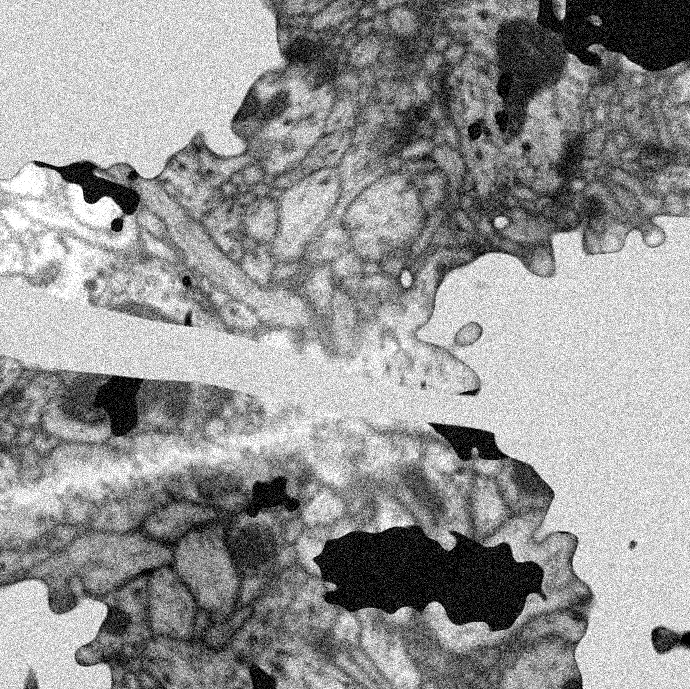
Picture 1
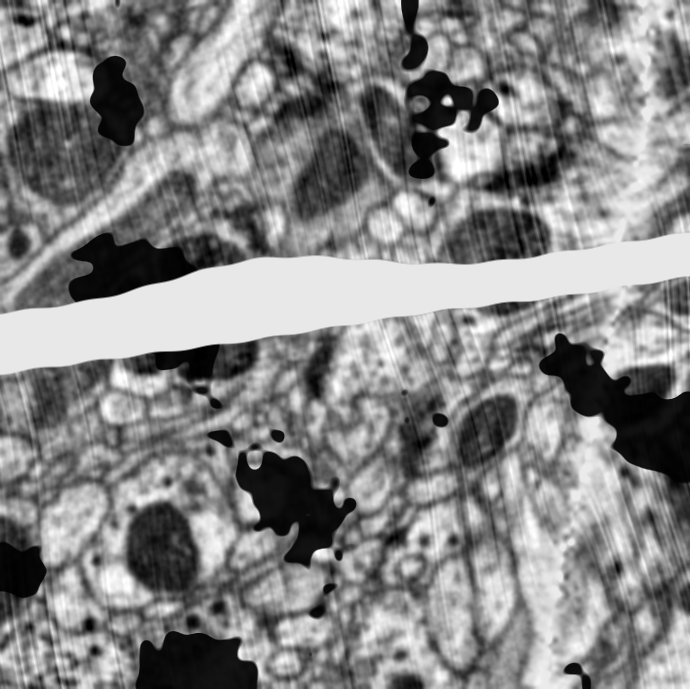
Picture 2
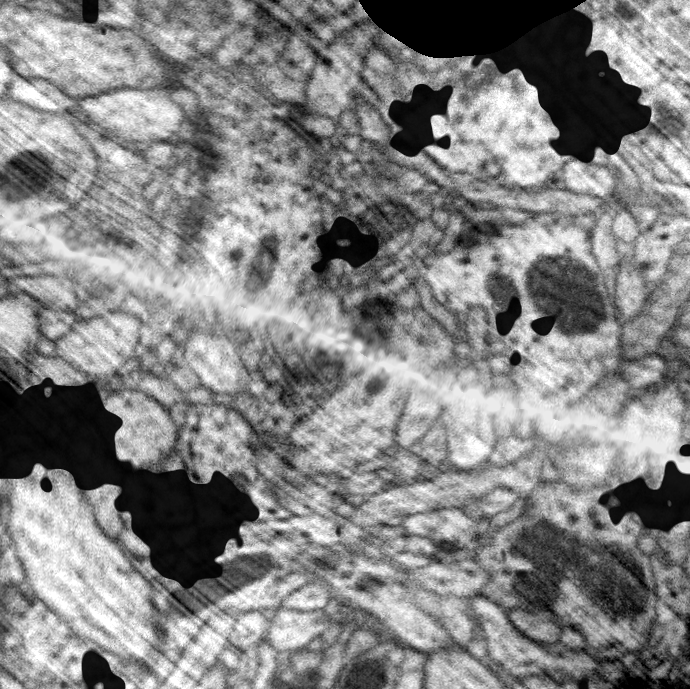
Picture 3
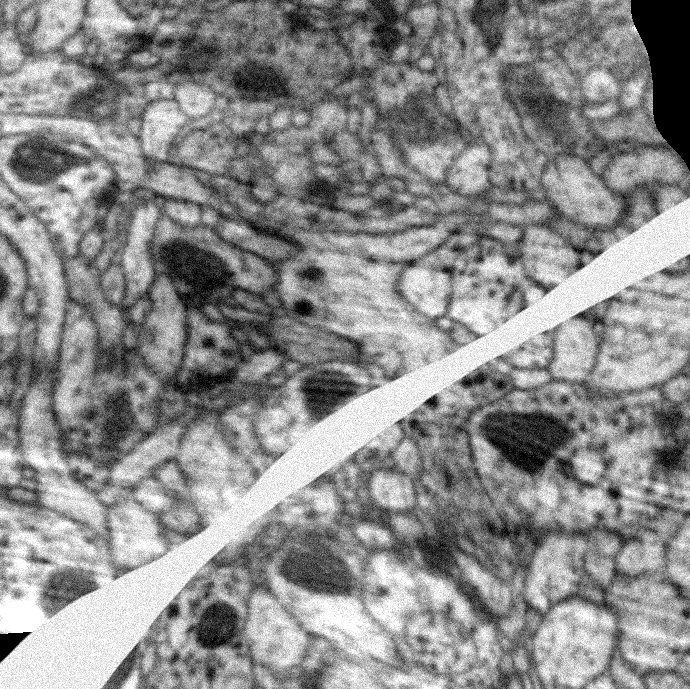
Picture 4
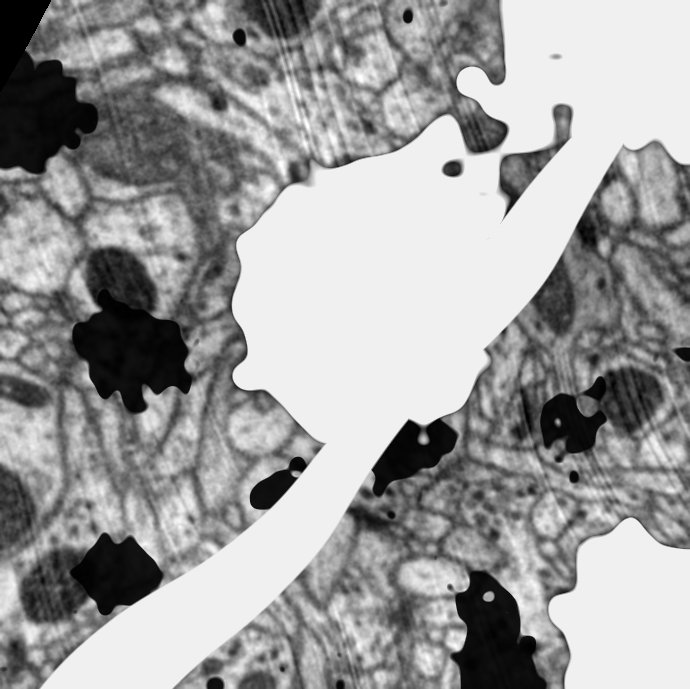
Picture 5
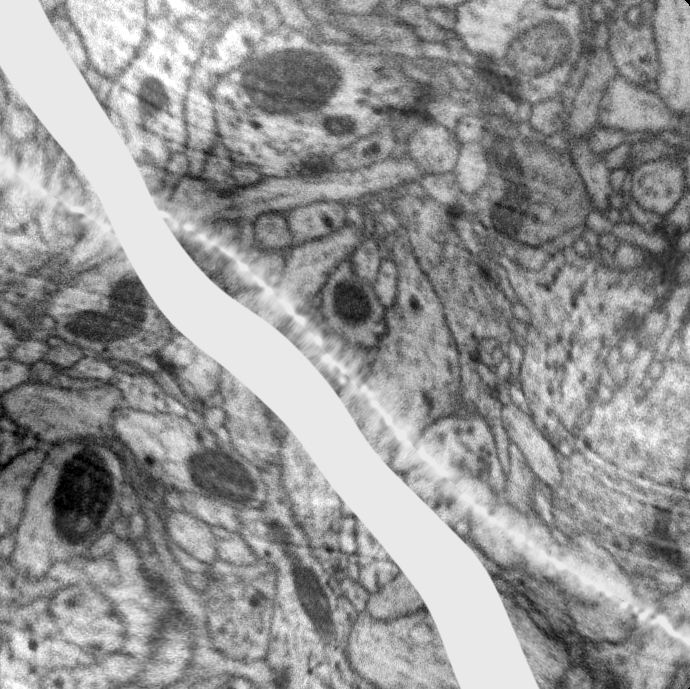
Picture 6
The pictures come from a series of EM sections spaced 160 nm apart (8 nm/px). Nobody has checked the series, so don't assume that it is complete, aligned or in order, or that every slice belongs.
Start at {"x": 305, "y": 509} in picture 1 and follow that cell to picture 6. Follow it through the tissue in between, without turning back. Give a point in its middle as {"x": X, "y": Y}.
{"x": 213, "y": 512}

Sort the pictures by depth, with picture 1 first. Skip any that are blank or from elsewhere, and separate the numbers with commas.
1, 3, 6, 4, 5, 2

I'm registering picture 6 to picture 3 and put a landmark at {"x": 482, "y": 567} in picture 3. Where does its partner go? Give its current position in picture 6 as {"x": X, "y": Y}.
{"x": 131, "y": 346}

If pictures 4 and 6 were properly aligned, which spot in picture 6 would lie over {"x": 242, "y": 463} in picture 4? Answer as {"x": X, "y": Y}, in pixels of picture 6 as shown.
{"x": 129, "y": 421}

